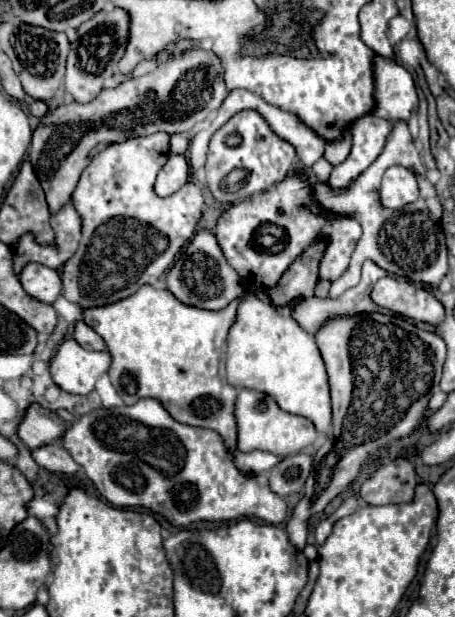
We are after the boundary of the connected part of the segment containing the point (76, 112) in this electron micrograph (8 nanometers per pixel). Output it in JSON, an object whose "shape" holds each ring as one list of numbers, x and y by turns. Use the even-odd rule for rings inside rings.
{"shape":[[185,50,173,54,165,64,159,64,145,76,129,78,113,90,101,90,87,104,71,102,43,116,33,132,29,158,43,186,49,212,55,214,69,204,83,168,109,144,155,132,187,132,219,110,227,98,223,72,221,58,213,50]]}

